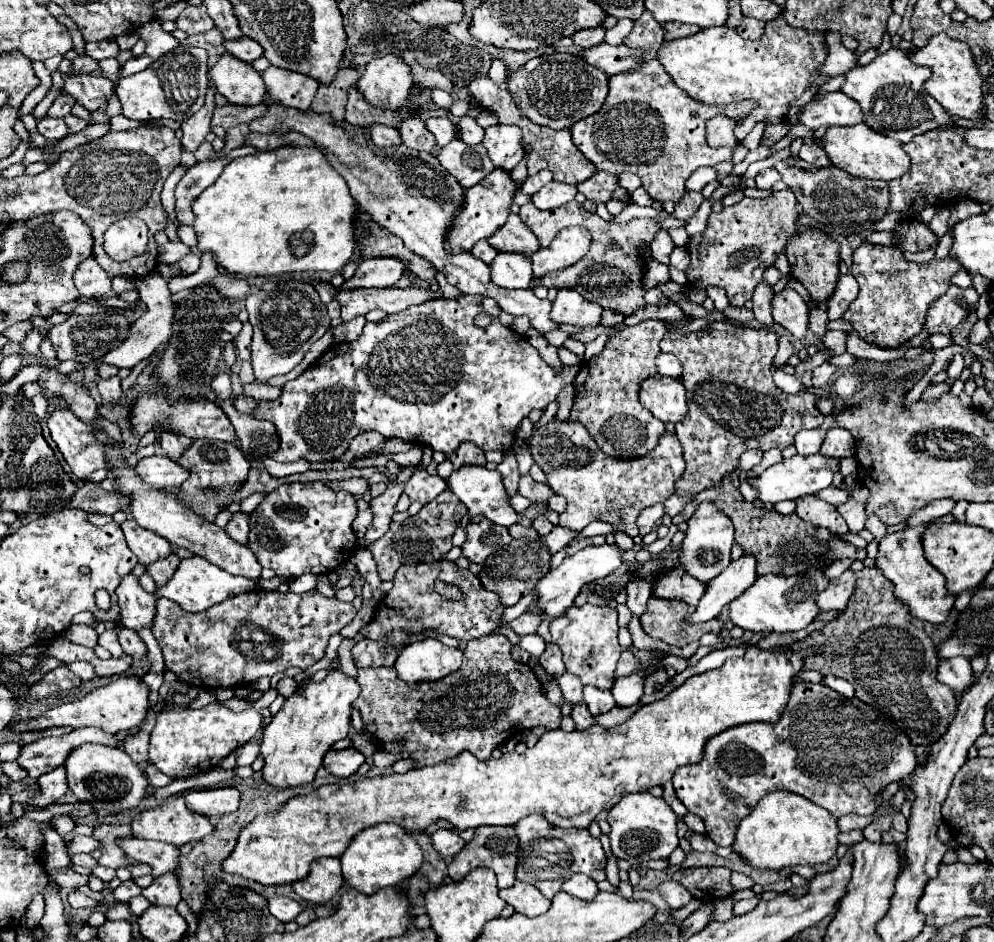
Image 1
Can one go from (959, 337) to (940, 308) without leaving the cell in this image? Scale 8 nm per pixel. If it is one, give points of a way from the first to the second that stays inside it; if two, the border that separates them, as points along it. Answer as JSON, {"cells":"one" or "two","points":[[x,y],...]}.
{"cells":"two","points":[[952,332],[954,331],[954,328],[958,327],[958,324],[961,324],[971,313],[975,312]]}

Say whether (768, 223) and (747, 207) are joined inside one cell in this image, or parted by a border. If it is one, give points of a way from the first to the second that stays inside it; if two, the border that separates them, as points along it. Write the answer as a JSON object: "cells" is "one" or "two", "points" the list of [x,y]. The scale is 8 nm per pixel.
{"cells":"one","points":[[756,219]]}

